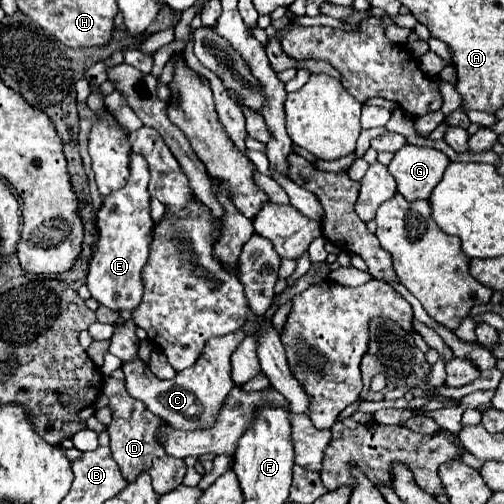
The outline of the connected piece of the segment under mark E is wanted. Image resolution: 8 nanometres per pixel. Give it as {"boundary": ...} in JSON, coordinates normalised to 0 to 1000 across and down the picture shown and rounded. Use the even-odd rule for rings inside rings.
{"boundary":[[[260,302],[260,349],[248,373],[220,381],[204,397],[200,417],[192,421],[192,448],[196,448],[196,488],[192,504],[177,524],[173,544],[173,571],[181,587],[208,603],[220,615],[268,615],[280,599],[284,563],[280,563],[280,536],[296,508],[296,480],[300,480],[300,429],[296,429],[296,325],[284,306]]]}

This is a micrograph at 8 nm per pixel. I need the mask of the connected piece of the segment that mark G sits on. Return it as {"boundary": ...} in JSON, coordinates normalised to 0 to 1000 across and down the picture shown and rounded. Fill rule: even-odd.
{"boundary":[[[804,286],[784,302],[772,341],[788,357],[788,381],[808,397],[851,393],[891,329],[887,306],[847,290]]]}

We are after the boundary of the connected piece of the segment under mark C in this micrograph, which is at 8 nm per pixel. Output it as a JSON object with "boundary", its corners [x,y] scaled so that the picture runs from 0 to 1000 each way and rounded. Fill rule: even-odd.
{"boundary":[[[474,655],[450,667],[431,667],[411,675],[395,714],[387,714],[379,730],[367,730],[363,738],[355,738],[343,754],[315,754],[312,746],[300,742],[300,734],[284,722],[284,714],[268,706],[260,718],[244,718],[240,726],[248,738],[252,778],[260,778],[264,790],[288,798],[304,821],[323,825],[323,833],[331,833],[351,853],[411,849],[423,841],[427,821],[435,817],[450,778],[462,770],[458,702],[486,675],[486,667],[490,663]]]}

